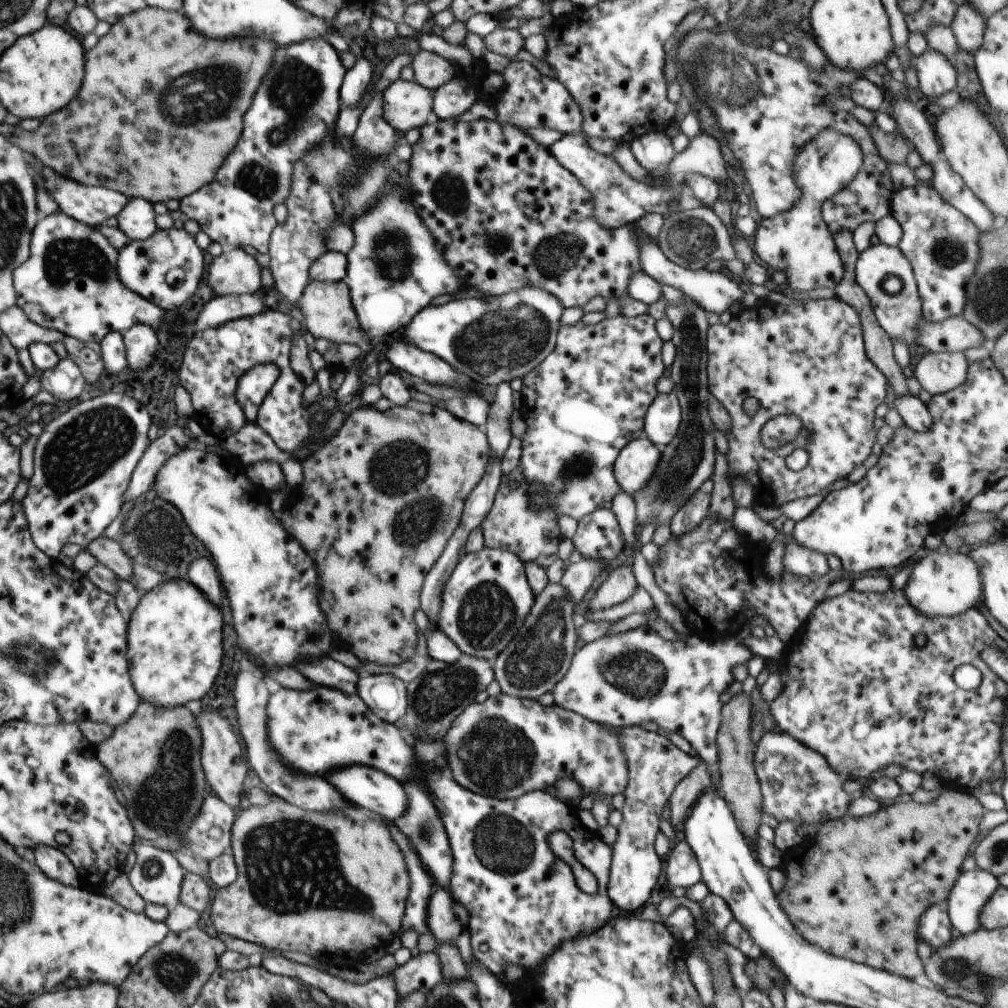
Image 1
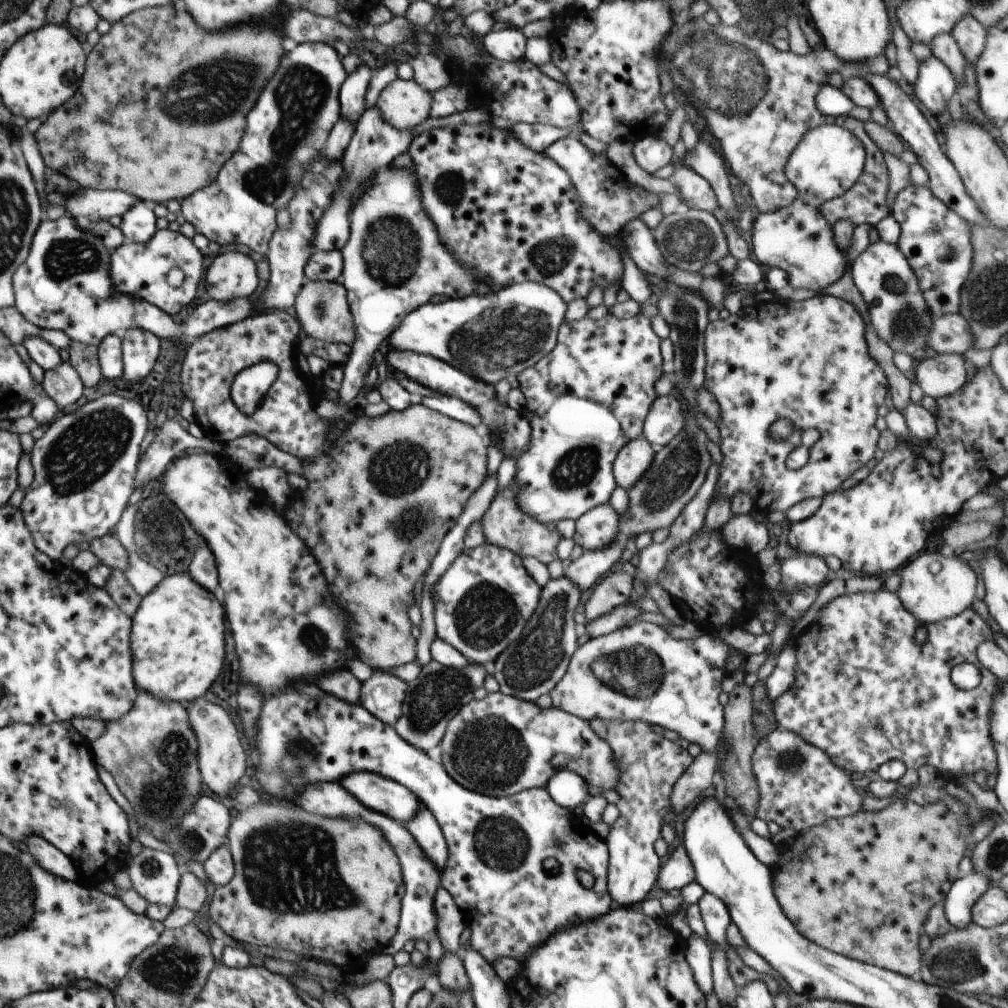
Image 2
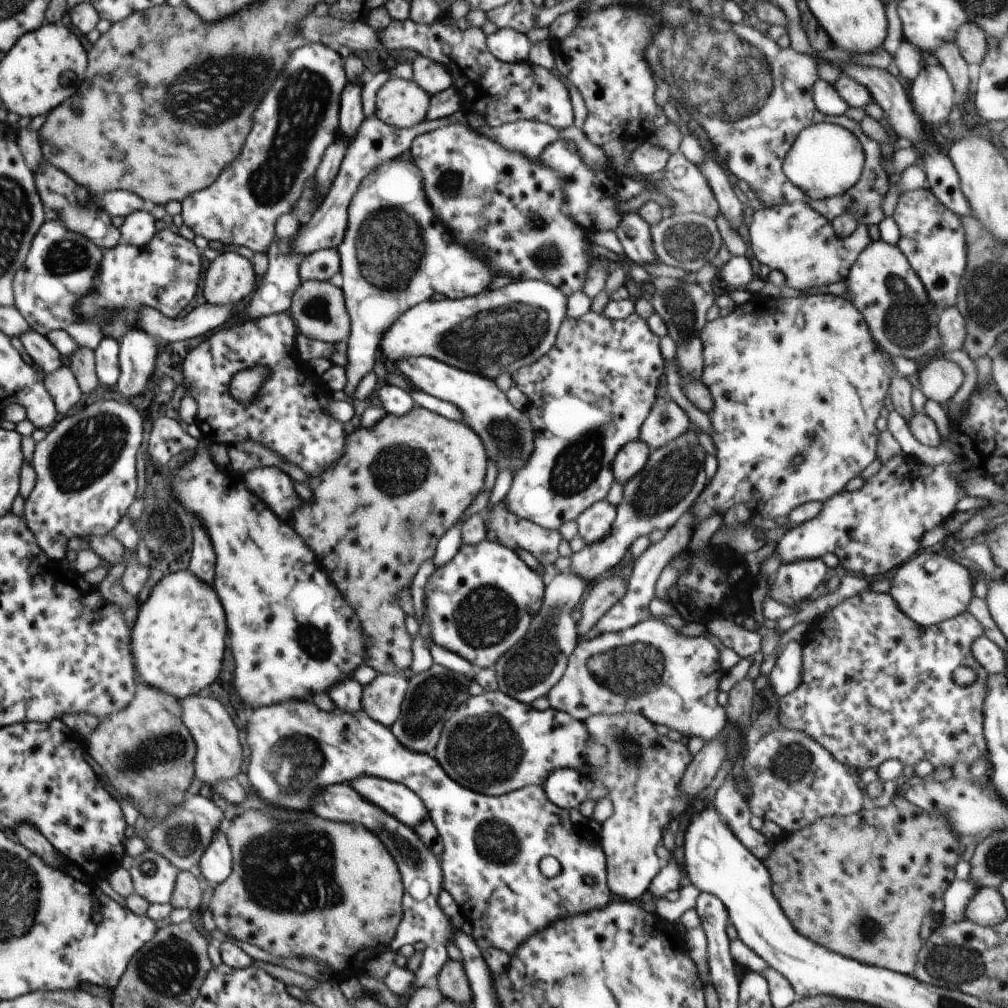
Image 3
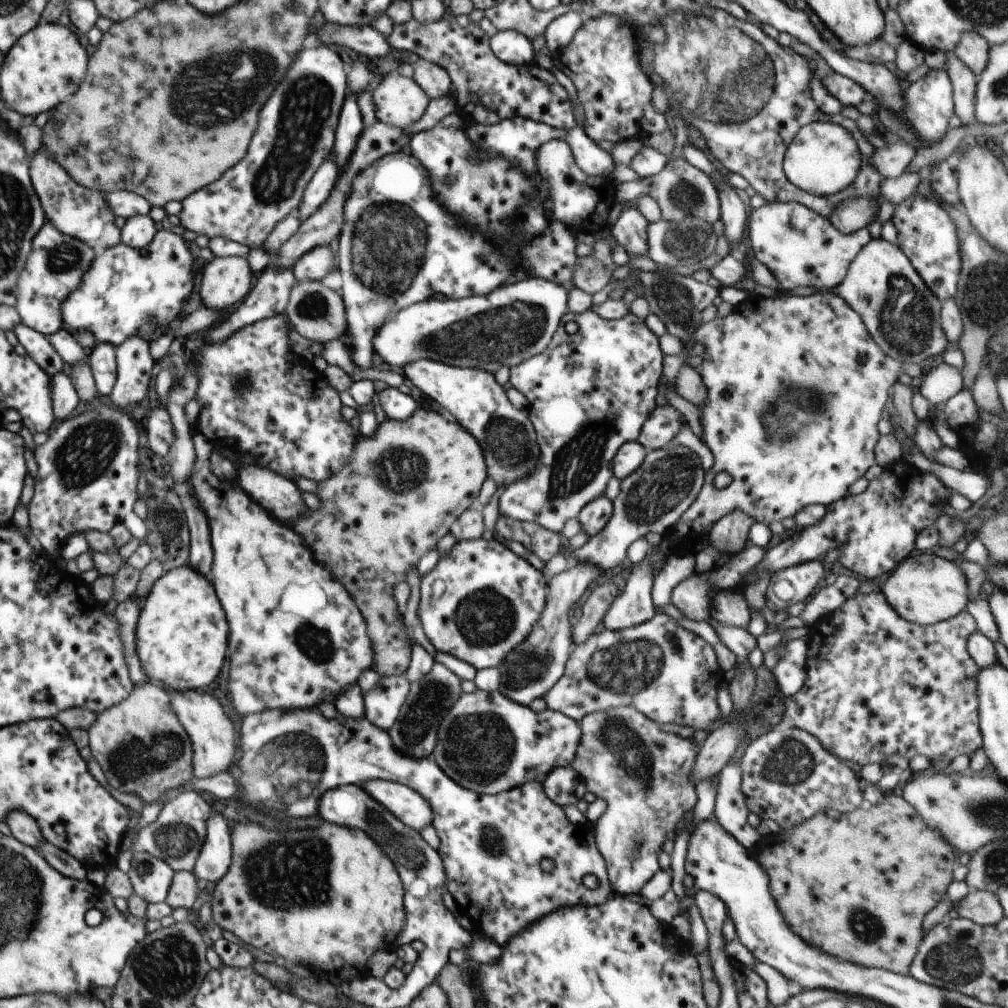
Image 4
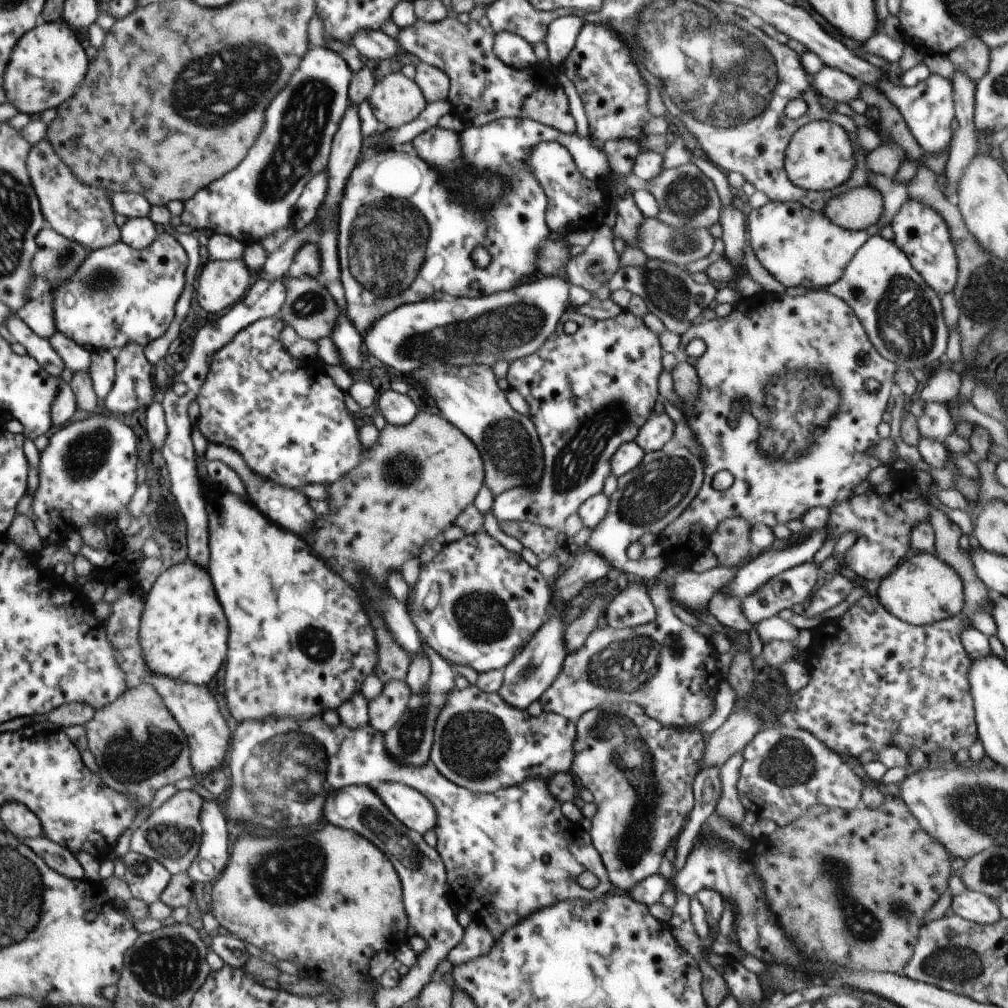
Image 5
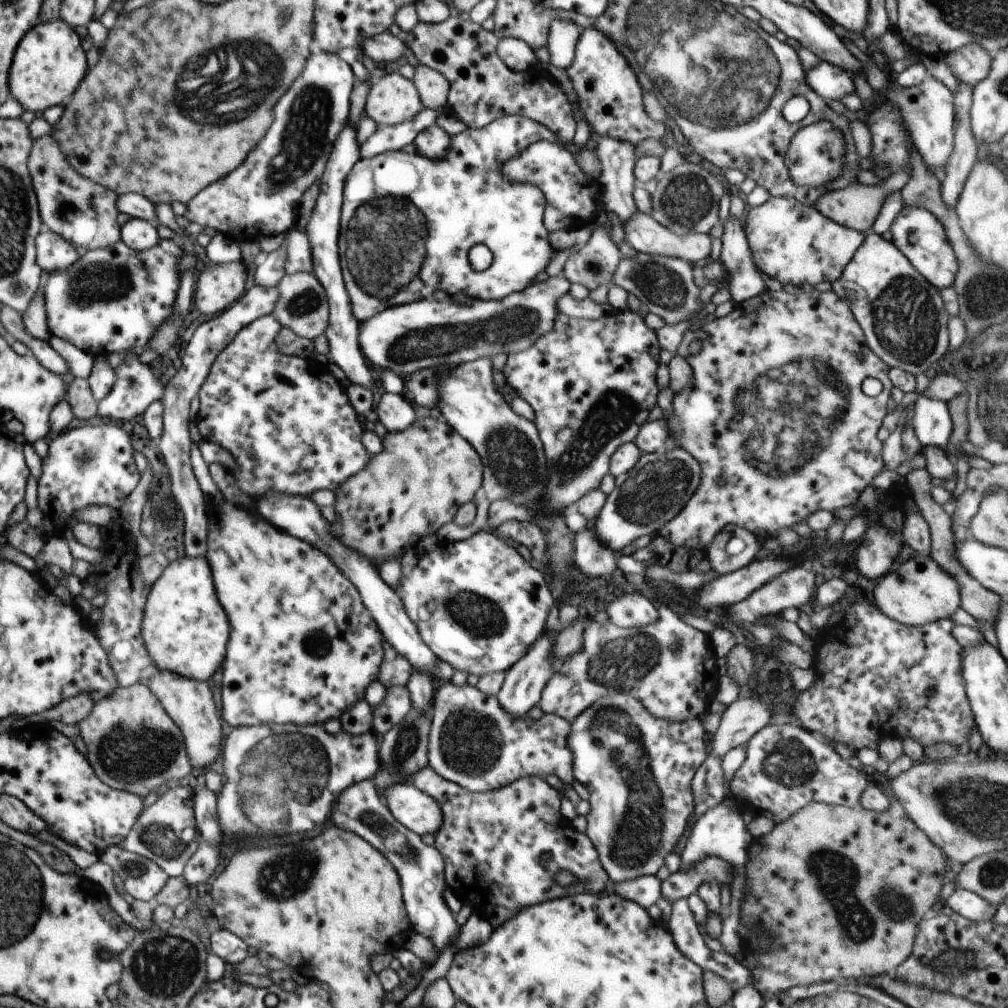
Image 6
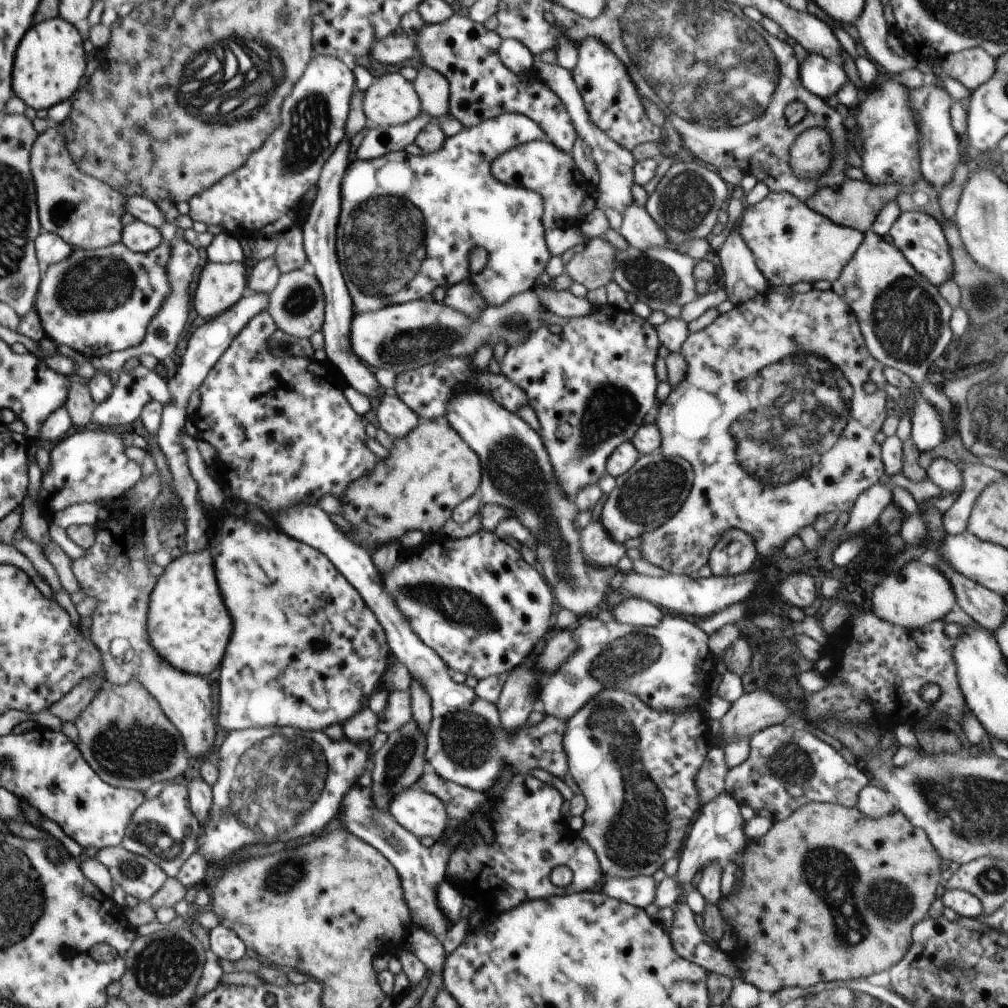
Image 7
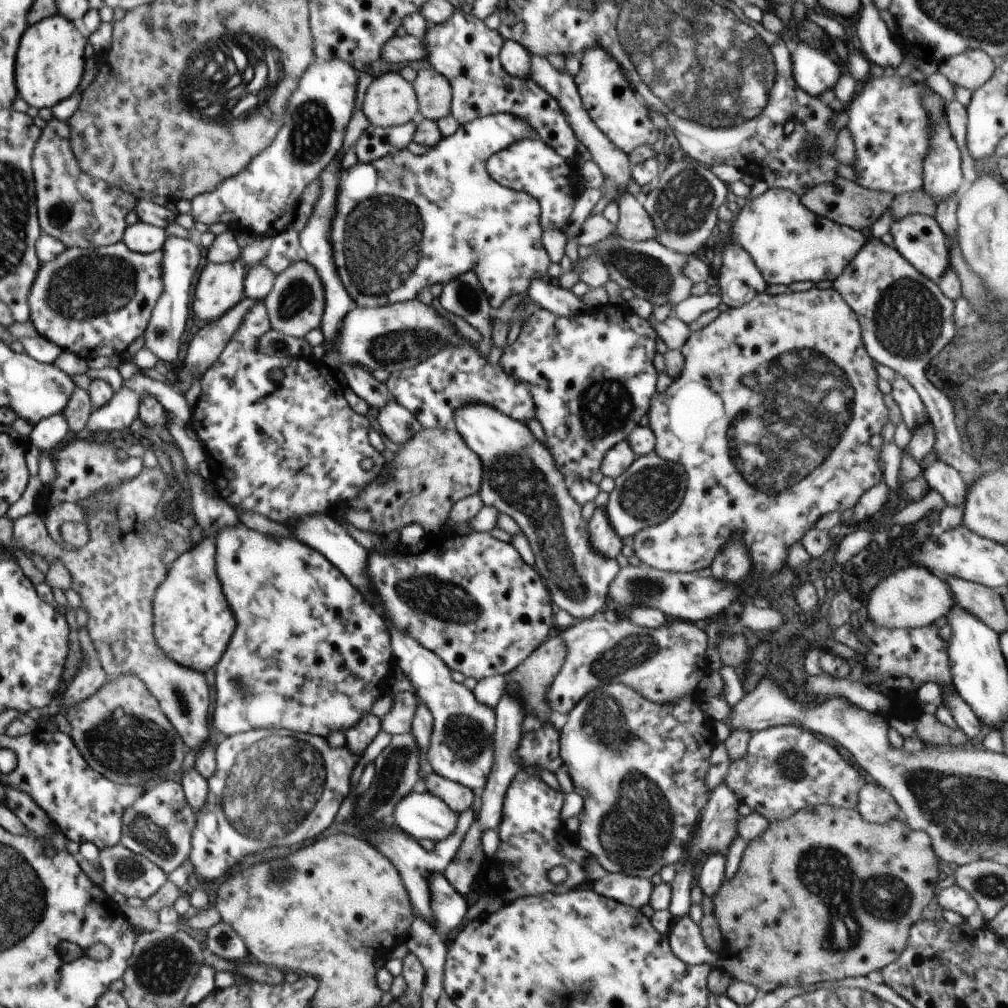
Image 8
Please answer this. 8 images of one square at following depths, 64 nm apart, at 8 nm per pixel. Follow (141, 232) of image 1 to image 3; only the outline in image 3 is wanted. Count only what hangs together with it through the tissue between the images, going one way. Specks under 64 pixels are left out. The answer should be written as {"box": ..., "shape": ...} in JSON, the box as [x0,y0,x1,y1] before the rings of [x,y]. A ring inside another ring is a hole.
{"box":[120,209,157,247],"shape":[[[144,209],[134,211],[131,215],[125,216],[125,220],[120,226],[123,231],[122,242],[146,247],[157,233],[155,222],[156,219],[152,217],[150,211]]]}

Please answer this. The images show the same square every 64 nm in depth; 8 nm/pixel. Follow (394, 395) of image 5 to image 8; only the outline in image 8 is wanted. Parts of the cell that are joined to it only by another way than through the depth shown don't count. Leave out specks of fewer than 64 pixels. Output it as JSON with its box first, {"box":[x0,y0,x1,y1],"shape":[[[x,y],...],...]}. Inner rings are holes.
{"box":[377,398,423,447],"shape":[[[390,398],[377,419],[384,436],[400,447],[423,429],[418,419],[394,398]]]}

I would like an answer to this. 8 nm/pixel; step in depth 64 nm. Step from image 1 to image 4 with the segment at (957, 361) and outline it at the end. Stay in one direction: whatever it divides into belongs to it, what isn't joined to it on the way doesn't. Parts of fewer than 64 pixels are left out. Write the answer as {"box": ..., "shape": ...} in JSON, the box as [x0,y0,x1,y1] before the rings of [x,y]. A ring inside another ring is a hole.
{"box":[918,361,964,407],"shape":[[[945,361],[931,368],[926,375],[922,375],[922,378],[918,390],[934,407],[942,407],[964,387],[960,368],[953,367]]]}

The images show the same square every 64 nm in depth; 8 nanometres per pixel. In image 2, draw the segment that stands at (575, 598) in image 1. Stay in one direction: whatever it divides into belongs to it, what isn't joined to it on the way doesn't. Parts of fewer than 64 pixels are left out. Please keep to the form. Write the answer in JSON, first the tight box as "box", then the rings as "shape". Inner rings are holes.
{"box":[564,282,711,595],"shape":[[[667,282],[666,291],[658,291],[653,302],[670,325],[669,339],[675,348],[675,357],[669,379],[684,399],[683,415],[685,418],[682,430],[666,445],[660,448],[651,462],[650,468],[629,488],[629,511],[624,517],[619,517],[619,531],[616,540],[605,549],[599,551],[584,551],[576,561],[572,561],[564,576],[577,585],[586,595],[619,560],[625,549],[627,540],[646,531],[658,528],[670,528],[683,508],[696,496],[698,489],[704,484],[707,470],[711,465],[711,454],[708,450],[708,436],[696,421],[689,406],[698,408],[697,394],[705,383],[705,330],[708,320],[709,304],[696,293],[685,291]]]}

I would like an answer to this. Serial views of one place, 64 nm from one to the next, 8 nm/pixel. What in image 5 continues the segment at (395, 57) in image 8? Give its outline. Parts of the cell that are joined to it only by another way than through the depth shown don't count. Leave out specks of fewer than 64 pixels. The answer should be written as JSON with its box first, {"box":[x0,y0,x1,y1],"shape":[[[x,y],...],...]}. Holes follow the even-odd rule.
{"box":[350,29,400,63],"shape":[[[380,29],[355,32],[350,44],[356,47],[362,59],[370,63],[390,58],[400,50],[396,38],[386,35]]]}

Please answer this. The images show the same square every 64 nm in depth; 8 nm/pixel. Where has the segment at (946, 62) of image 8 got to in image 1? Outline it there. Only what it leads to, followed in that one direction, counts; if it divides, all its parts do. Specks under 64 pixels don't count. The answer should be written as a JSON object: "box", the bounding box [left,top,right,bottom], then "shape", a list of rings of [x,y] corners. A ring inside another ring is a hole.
{"box":[951,3,987,54],"shape":[[[962,3],[951,22],[951,29],[956,36],[959,48],[974,54],[982,44],[987,20],[968,3]]]}

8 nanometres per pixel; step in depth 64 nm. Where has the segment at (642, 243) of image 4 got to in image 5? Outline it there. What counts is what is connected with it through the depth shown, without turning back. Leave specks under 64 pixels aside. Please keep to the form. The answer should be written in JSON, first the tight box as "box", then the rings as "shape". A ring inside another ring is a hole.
{"box":[603,139,646,246],"shape":[[[632,139],[606,141],[603,151],[609,156],[610,173],[624,177],[616,187],[610,185],[612,207],[616,209],[617,219],[613,233],[624,240],[626,246],[637,246],[638,229],[646,218],[636,206],[632,189],[627,184],[627,177],[632,173],[635,158],[640,154],[640,142]]]}

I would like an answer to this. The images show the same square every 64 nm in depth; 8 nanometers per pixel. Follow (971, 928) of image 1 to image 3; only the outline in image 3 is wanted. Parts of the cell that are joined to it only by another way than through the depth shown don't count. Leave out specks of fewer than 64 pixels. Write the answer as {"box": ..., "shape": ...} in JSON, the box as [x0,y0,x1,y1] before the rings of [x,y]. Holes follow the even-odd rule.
{"box":[942,877,979,923],"shape":[[[970,877],[966,880],[954,879],[942,897],[944,902],[942,916],[945,920],[958,923],[966,919],[966,907],[978,889],[979,886]]]}

